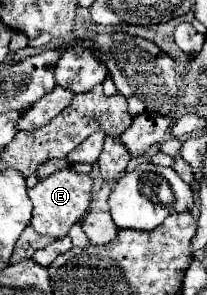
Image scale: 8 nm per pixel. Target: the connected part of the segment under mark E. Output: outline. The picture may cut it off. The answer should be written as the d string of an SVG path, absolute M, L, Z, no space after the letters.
M70 169L56 171L50 177L46 177L44 181L38 181L36 187L28 191L28 197L30 197L32 205L34 205L30 225L40 235L50 235L54 239L60 239L60 237L68 235L70 227L82 217L82 213L90 205L90 189L92 189L90 175L74 173Z

